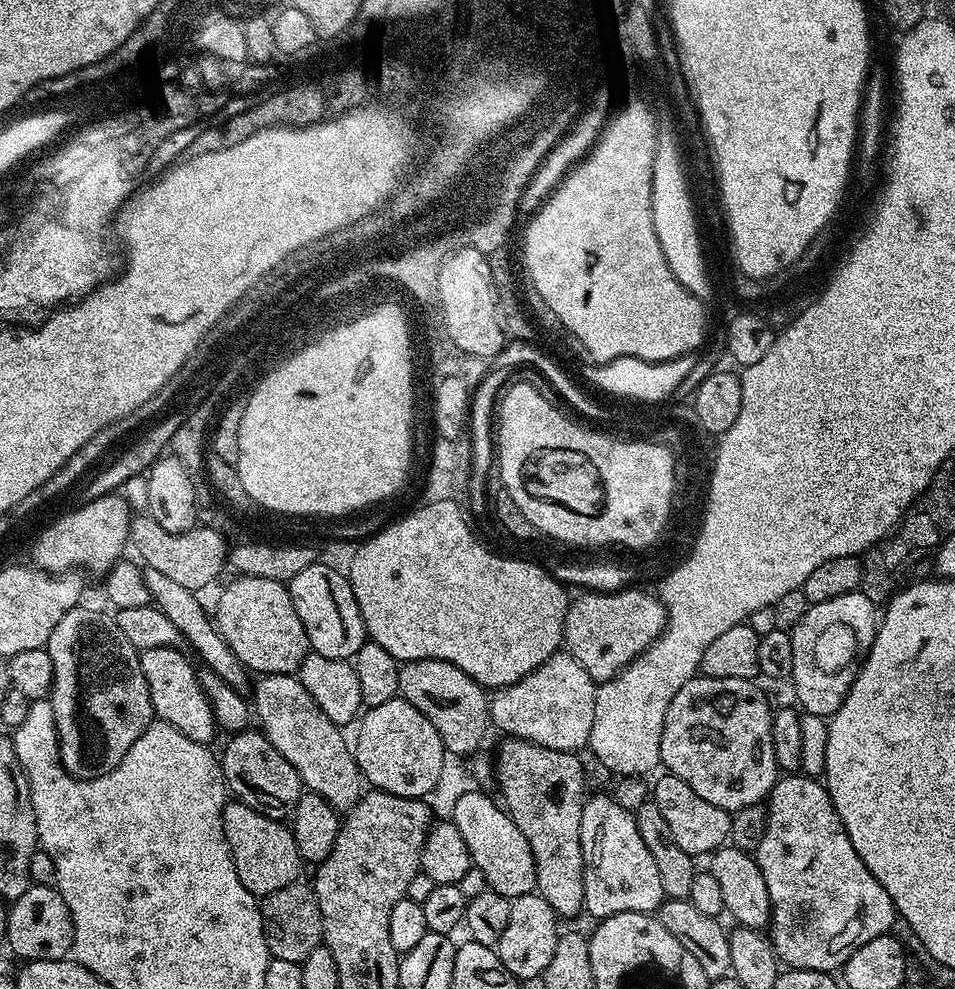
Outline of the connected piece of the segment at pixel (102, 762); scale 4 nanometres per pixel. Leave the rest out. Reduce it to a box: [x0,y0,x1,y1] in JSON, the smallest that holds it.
[46,608,154,780]

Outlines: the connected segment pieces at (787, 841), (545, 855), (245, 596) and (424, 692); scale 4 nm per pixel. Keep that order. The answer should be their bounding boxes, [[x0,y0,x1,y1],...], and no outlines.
[[754,775,896,973],[494,738,586,918],[214,575,310,674],[398,660,490,757]]

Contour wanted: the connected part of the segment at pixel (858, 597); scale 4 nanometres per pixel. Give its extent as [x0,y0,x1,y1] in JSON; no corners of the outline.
[790,590,877,718]

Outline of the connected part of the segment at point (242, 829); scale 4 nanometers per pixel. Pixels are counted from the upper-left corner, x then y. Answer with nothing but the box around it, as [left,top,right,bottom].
[224,802,302,898]

